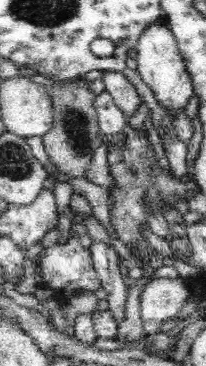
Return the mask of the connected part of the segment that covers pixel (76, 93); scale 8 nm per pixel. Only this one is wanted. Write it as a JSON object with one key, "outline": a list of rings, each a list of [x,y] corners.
{"outline":[[[85,75],[58,81],[44,90],[51,97],[54,123],[52,129],[42,136],[42,142],[52,166],[55,166],[57,174],[63,179],[82,178],[99,146],[97,133],[100,128],[94,105],[97,95],[87,88],[87,81],[83,80],[86,80]]]}

